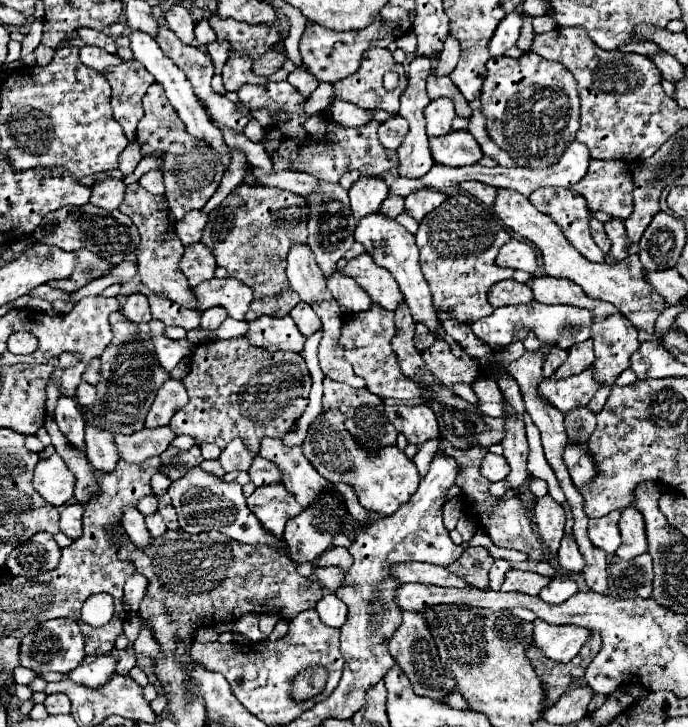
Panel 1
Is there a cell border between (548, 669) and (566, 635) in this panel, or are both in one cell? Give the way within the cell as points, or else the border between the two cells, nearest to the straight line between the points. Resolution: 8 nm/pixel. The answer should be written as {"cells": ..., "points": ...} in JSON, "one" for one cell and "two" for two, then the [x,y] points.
{"cells":"two","points":[[535,647],[538,647],[544,653],[544,656],[547,656],[550,660],[566,663],[578,655],[588,636],[591,636],[591,633]]}

